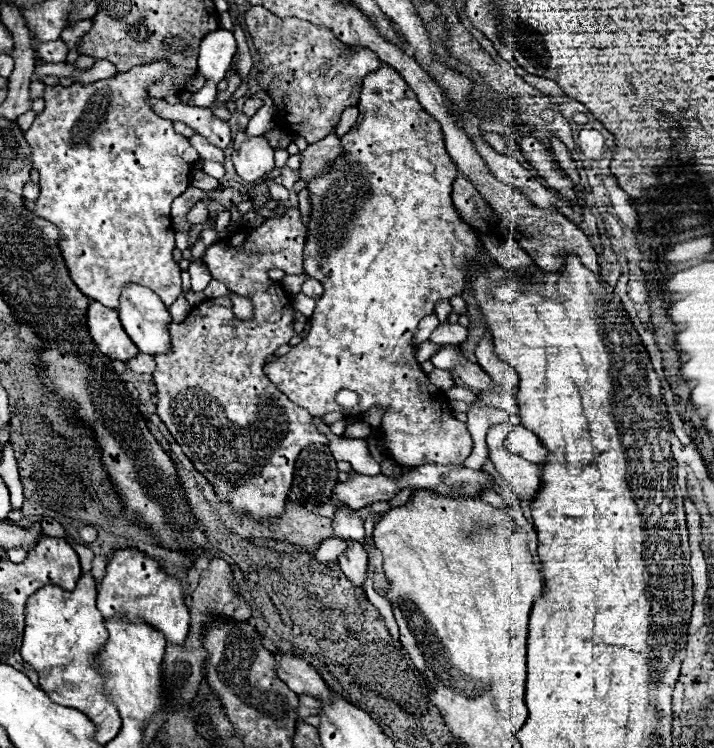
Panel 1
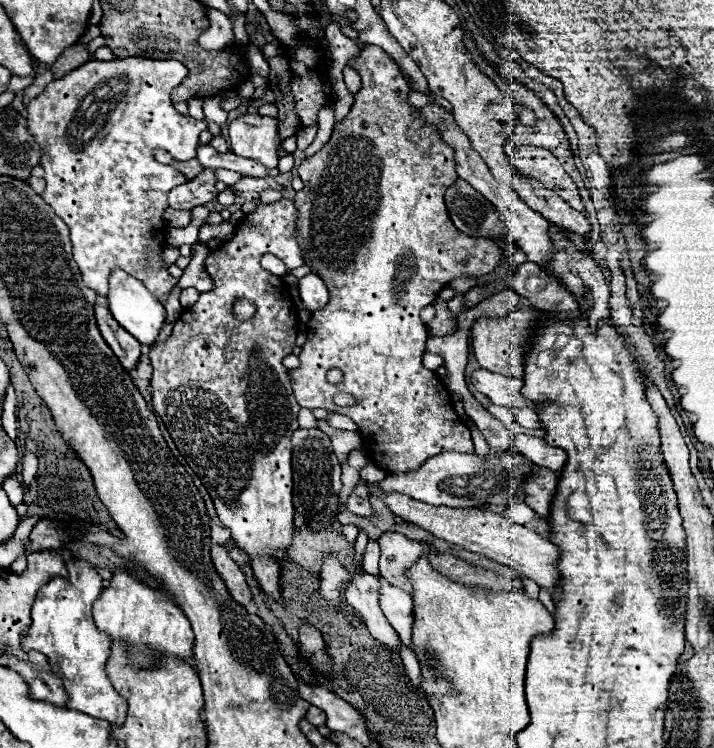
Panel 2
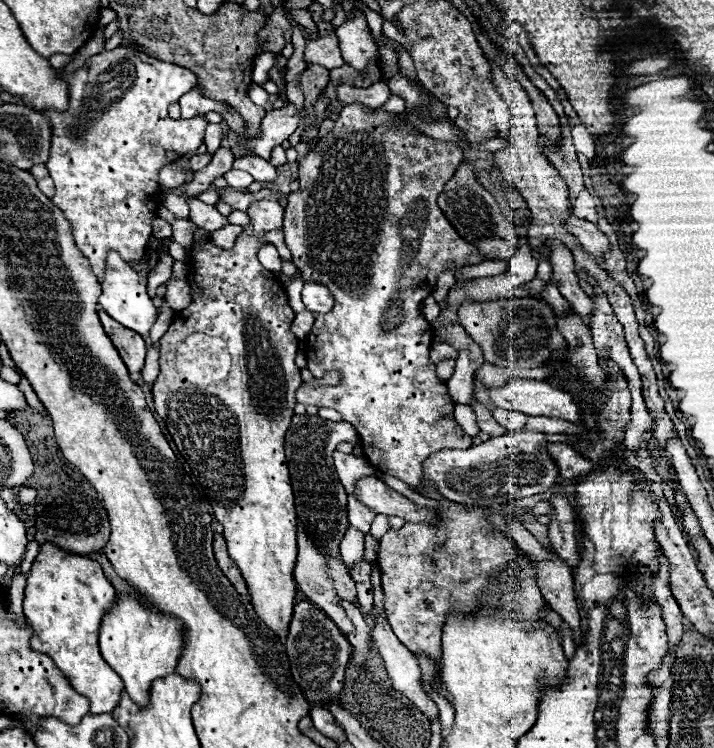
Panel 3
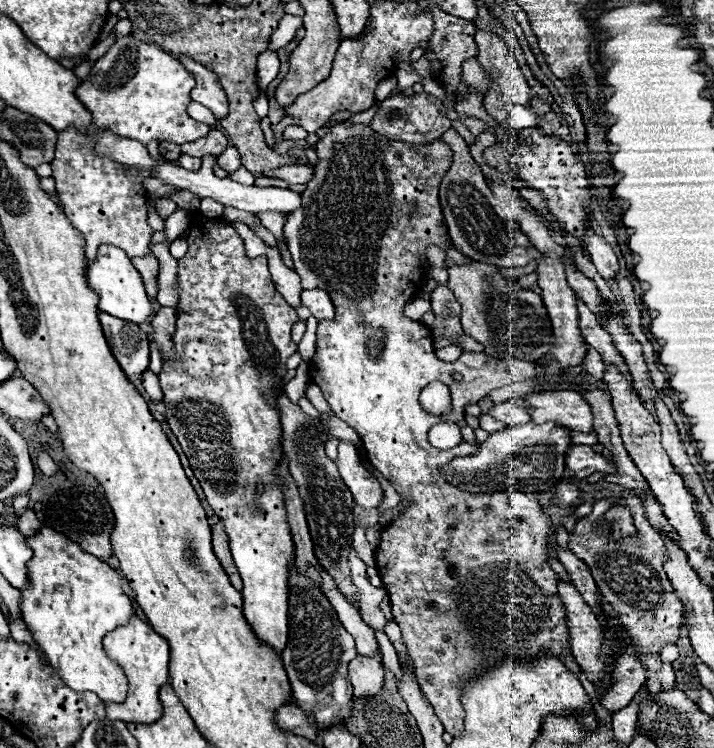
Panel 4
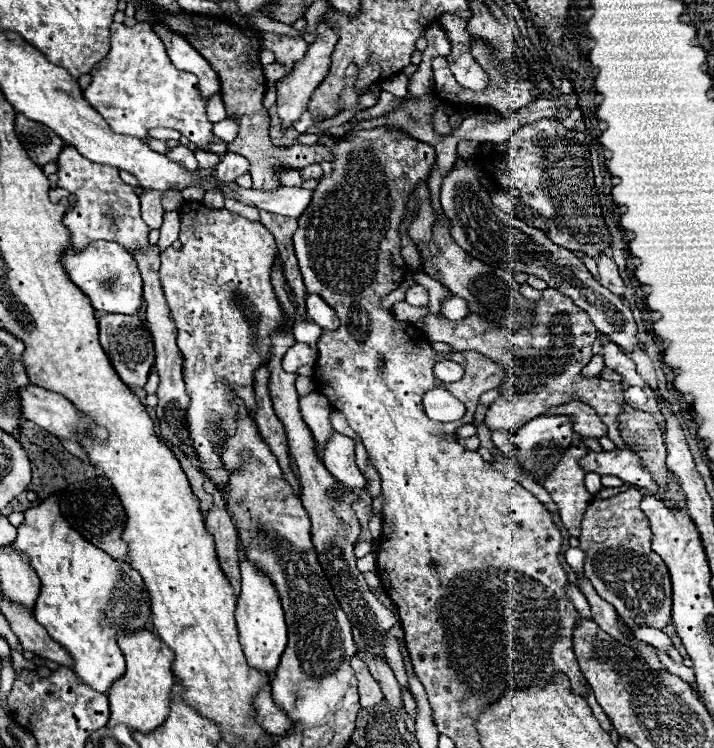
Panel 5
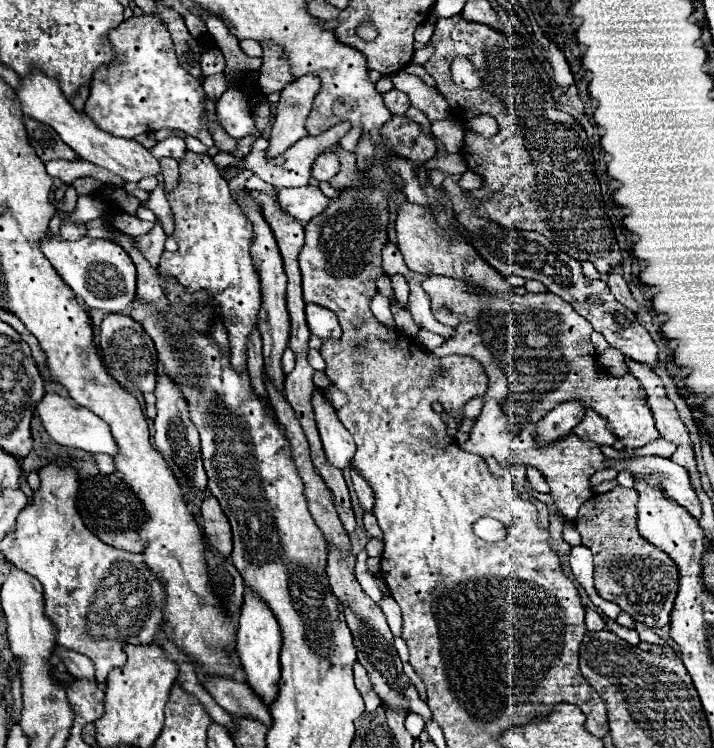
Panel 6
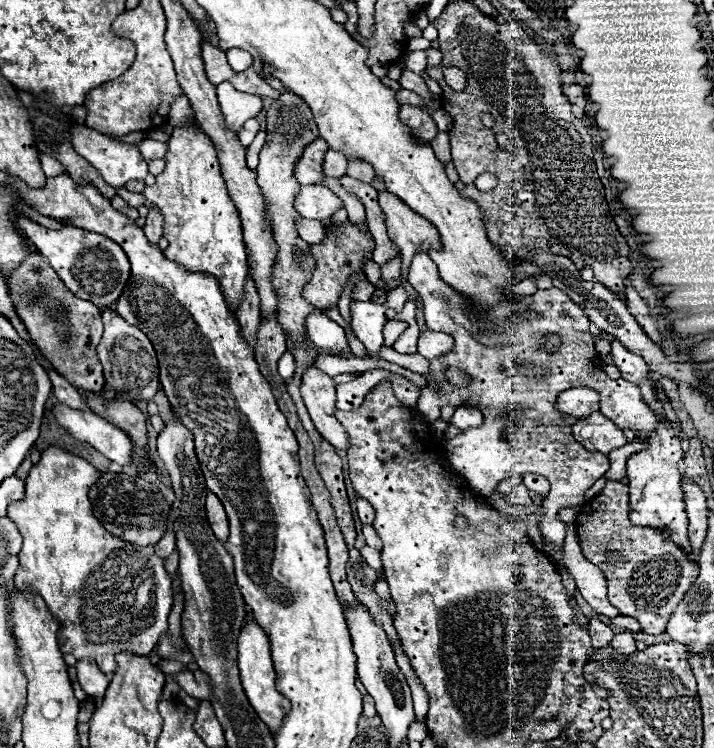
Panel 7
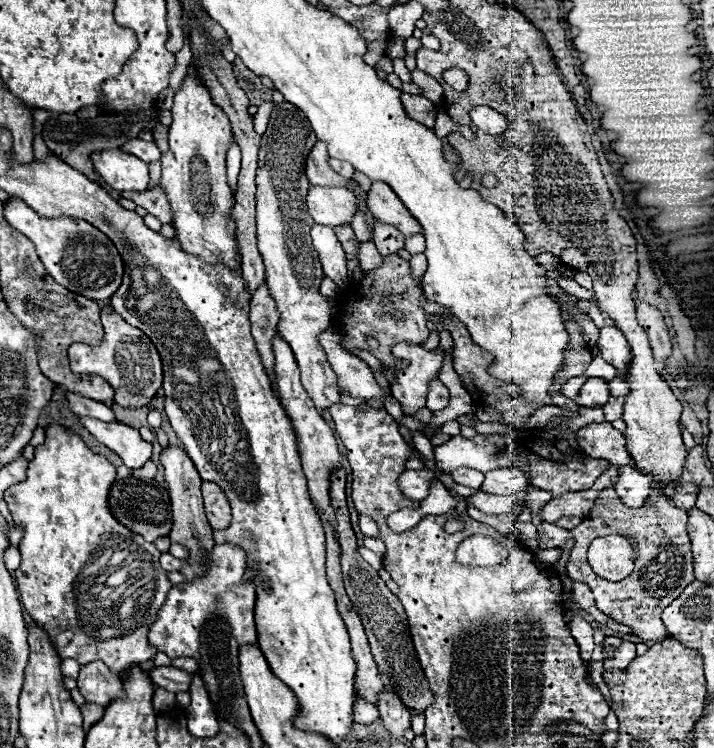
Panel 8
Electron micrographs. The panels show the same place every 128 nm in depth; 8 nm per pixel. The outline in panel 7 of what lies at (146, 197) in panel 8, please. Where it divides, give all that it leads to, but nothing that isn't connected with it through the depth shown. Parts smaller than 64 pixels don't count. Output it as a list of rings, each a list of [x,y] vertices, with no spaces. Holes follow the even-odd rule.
[[[120,188],[118,190],[118,196],[122,196],[130,206],[142,206],[146,202],[146,198],[142,194],[136,194],[136,192],[128,192],[126,188]],[[156,206],[150,208],[150,214],[148,214],[148,220],[146,220],[146,226],[144,226],[144,234],[146,234],[148,242],[158,246],[158,242],[162,238],[162,214]]]

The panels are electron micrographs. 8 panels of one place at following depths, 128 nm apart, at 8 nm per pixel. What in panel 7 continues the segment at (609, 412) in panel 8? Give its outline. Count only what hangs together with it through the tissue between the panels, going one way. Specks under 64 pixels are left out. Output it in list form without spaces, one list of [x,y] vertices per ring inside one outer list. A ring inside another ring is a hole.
[[[416,254],[416,258],[412,260],[410,272],[408,272],[408,282],[418,290],[418,294],[424,300],[424,314],[426,314],[428,328],[438,330],[438,332],[446,332],[454,338],[454,348],[450,352],[430,360],[432,386],[424,388],[420,392],[418,408],[446,406],[450,402],[450,390],[458,390],[458,394],[464,396],[464,402],[470,402],[470,406],[482,408],[482,414],[484,414],[484,422],[480,426],[458,434],[458,438],[454,438],[446,444],[446,454],[450,456],[450,462],[458,464],[456,470],[462,472],[464,476],[468,476],[472,488],[478,494],[490,496],[494,492],[494,488],[502,480],[506,480],[510,474],[532,472],[532,474],[546,476],[552,484],[552,492],[550,492],[550,496],[546,496],[542,506],[576,508],[586,502],[586,496],[584,496],[586,490],[608,472],[610,462],[608,462],[606,454],[588,452],[584,446],[580,446],[580,442],[576,442],[572,438],[572,430],[570,430],[572,418],[562,418],[562,414],[558,410],[554,410],[554,402],[556,402],[558,394],[568,388],[592,386],[600,394],[600,406],[606,406],[606,408],[612,408],[612,412],[614,410],[618,412],[618,414],[616,412],[608,414],[610,418],[620,416],[622,424],[624,422],[634,424],[636,434],[644,434],[644,438],[648,434],[652,434],[654,424],[656,424],[656,416],[648,408],[648,404],[642,400],[640,388],[636,388],[632,382],[626,382],[624,378],[610,380],[602,372],[600,360],[594,360],[598,354],[594,350],[594,342],[590,336],[590,320],[562,290],[556,290],[556,288],[538,290],[532,296],[518,296],[518,300],[504,296],[504,298],[500,298],[500,302],[492,310],[482,312],[478,320],[472,320],[470,318],[470,308],[472,308],[470,298],[464,298],[460,292],[450,290],[450,286],[444,284],[444,280],[440,278],[436,264],[426,254]],[[552,334],[560,338],[560,348],[556,354],[548,354],[544,350],[544,338],[548,338]],[[446,366],[464,368],[472,376],[470,386],[466,386],[466,388],[450,386],[444,380]]]

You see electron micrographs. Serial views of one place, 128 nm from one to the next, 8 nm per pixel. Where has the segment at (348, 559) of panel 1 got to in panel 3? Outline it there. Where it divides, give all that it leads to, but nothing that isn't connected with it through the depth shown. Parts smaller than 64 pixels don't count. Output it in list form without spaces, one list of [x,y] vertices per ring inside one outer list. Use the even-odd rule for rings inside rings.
[[[374,606],[374,626],[372,626],[372,638],[374,646],[380,650],[386,670],[392,678],[392,686],[408,696],[412,704],[416,704],[428,718],[438,714],[436,704],[428,698],[428,694],[420,686],[420,668],[414,658],[414,654],[400,644],[400,640],[394,636],[390,624],[386,622],[386,616],[380,612],[378,606]]]

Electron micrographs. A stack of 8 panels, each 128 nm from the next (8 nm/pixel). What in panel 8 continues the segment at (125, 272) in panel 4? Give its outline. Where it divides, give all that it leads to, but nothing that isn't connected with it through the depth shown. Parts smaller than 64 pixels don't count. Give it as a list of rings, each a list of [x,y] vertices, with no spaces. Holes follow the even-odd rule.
[[[14,196],[10,198],[10,202],[4,204],[4,214],[10,226],[20,230],[36,244],[36,252],[44,262],[46,270],[50,272],[50,276],[64,288],[72,290],[74,294],[92,300],[108,300],[122,284],[124,264],[116,246],[108,240],[108,236],[104,236],[86,220],[40,218],[30,206],[26,206],[20,198]]]

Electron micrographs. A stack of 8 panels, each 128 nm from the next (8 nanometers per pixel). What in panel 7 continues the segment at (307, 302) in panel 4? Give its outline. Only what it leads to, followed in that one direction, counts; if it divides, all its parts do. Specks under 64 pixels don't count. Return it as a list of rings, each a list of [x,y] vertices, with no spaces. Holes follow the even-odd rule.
[[[314,310],[312,314],[308,314],[306,332],[308,332],[308,338],[318,348],[348,350],[348,340],[346,340],[344,328],[338,326],[334,320],[330,320],[328,314],[324,314],[322,310]]]

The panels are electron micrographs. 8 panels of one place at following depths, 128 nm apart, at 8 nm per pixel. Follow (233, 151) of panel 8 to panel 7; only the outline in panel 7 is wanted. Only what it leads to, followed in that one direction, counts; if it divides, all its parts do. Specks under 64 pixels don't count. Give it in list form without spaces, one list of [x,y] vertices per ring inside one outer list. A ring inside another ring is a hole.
[[[222,82],[218,86],[218,102],[232,132],[238,132],[248,118],[254,118],[262,110],[260,96],[242,94],[230,82]]]

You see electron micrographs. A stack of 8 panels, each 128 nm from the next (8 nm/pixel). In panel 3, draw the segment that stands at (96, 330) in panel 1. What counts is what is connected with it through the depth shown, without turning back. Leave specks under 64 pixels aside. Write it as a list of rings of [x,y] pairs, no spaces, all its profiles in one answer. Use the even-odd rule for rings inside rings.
[[[98,308],[98,316],[100,316],[100,322],[102,322],[106,334],[110,336],[112,344],[120,352],[120,358],[128,366],[130,374],[138,374],[144,366],[144,354],[146,354],[146,344],[144,344],[142,336],[136,334],[134,330],[120,326],[102,308]]]

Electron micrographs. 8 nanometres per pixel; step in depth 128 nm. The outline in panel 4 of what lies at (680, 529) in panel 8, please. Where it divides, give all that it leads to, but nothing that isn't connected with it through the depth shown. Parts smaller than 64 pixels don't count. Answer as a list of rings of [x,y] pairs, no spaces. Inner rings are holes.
[[[622,494],[618,498],[598,500],[594,504],[592,514],[578,520],[578,524],[570,532],[568,548],[590,566],[602,598],[616,610],[616,614],[620,616],[622,624],[626,626],[628,634],[634,640],[634,644],[626,650],[626,654],[616,664],[616,670],[614,670],[616,686],[610,690],[608,696],[602,698],[604,708],[618,712],[624,706],[628,706],[628,702],[634,698],[634,694],[640,690],[640,686],[648,676],[644,662],[640,662],[640,656],[636,654],[644,654],[644,652],[660,654],[662,646],[670,642],[674,644],[680,638],[680,626],[684,622],[684,614],[682,614],[682,602],[680,598],[676,598],[676,590],[664,570],[664,562],[668,562],[666,546],[662,536],[656,530],[652,530],[652,526],[648,524],[640,498],[634,494]],[[612,504],[624,504],[632,510],[634,526],[638,530],[634,538],[624,538],[620,542],[614,542],[604,526],[594,528],[594,524],[602,522],[602,514]]]

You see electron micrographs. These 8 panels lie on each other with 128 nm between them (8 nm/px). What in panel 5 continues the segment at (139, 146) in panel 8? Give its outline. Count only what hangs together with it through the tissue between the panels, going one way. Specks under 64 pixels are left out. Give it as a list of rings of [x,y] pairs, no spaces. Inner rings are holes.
[[[178,144],[178,146],[170,148],[168,158],[172,158],[172,162],[184,166],[186,170],[198,170],[198,162],[196,162],[196,158],[194,158],[194,152],[188,150],[186,146],[180,146],[180,144]]]

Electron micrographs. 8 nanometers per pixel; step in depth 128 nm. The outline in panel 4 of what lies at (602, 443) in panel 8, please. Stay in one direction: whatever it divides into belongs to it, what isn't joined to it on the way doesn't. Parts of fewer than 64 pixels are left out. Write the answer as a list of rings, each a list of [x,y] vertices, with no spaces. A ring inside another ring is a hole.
[[[576,390],[532,392],[526,396],[532,422],[560,422],[560,426],[592,432],[592,410]]]

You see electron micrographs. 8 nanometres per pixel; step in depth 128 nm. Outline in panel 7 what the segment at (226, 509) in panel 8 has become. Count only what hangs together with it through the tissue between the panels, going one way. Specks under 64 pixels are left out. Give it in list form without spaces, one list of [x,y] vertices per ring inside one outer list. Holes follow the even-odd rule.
[[[208,492],[206,496],[206,516],[208,516],[210,528],[216,534],[216,538],[220,542],[226,542],[228,540],[228,518],[226,518],[226,512],[220,500],[212,492]]]

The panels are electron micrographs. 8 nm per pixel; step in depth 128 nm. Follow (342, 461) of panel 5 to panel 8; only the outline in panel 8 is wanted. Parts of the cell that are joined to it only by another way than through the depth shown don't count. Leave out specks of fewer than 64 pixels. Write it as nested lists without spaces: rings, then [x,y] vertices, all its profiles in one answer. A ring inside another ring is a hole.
[[[290,102],[274,104],[268,130],[262,136],[260,162],[256,170],[256,230],[258,250],[266,266],[266,284],[280,312],[278,334],[288,342],[296,356],[304,390],[312,398],[316,410],[324,414],[332,404],[340,402],[340,392],[336,390],[336,374],[318,344],[318,334],[328,328],[336,314],[336,302],[334,298],[318,294],[322,264],[316,254],[312,258],[310,228],[314,220],[306,212],[306,194],[310,184],[304,174],[304,164],[316,140],[318,138],[302,110],[296,110]]]

